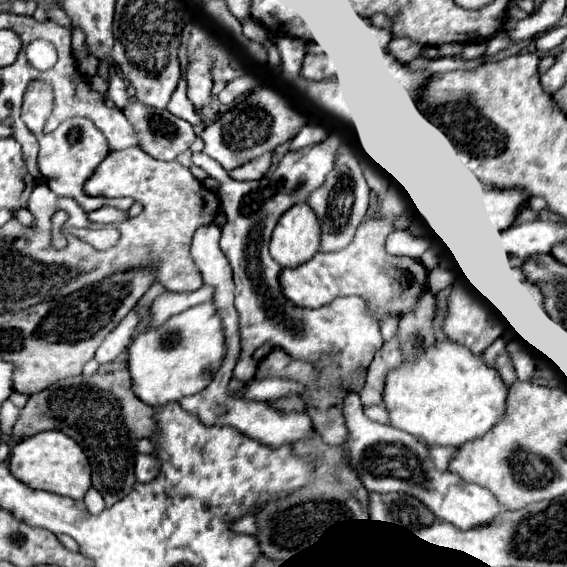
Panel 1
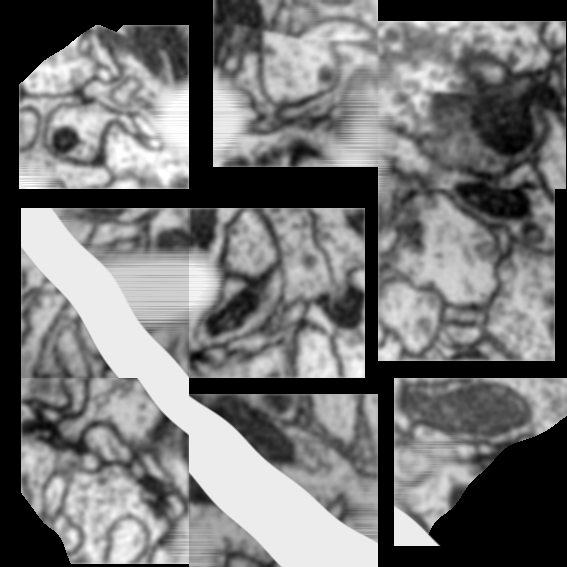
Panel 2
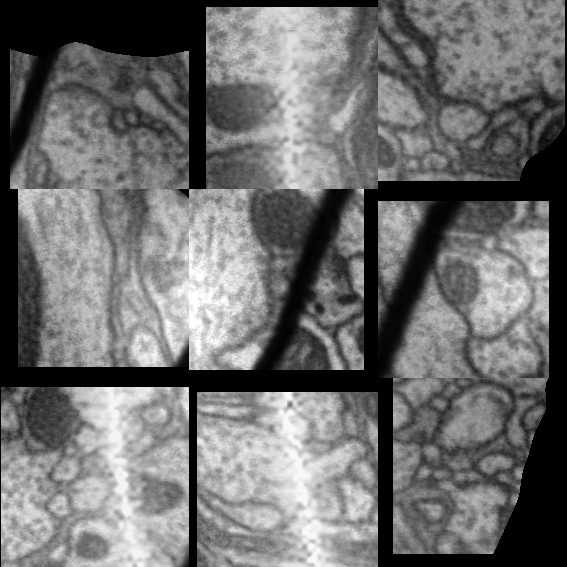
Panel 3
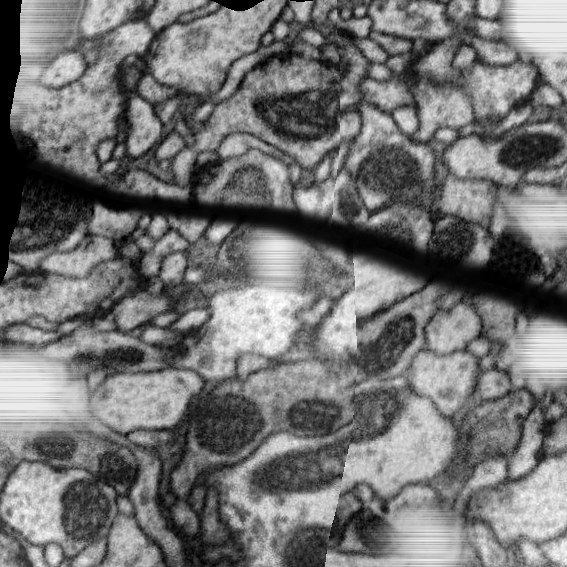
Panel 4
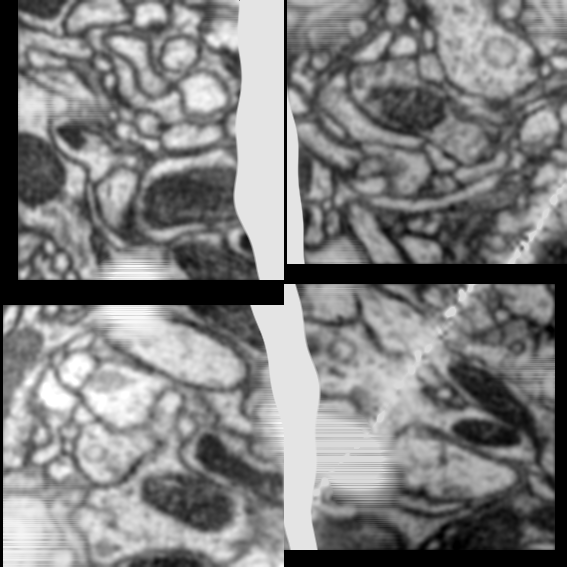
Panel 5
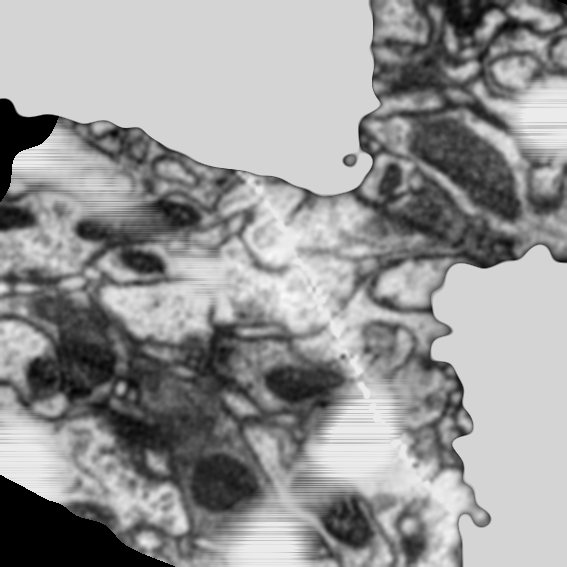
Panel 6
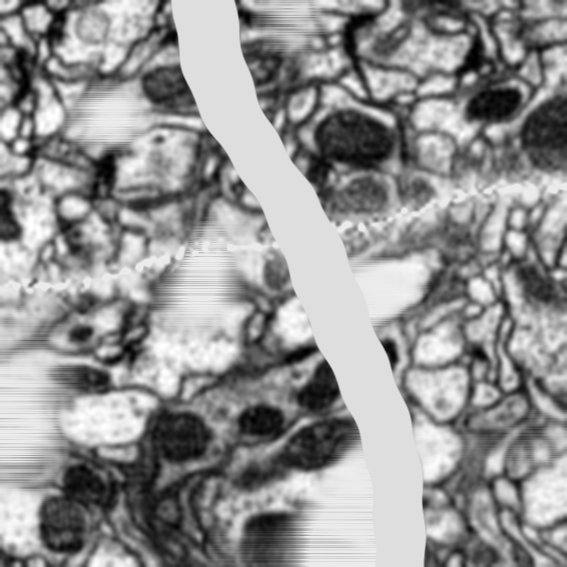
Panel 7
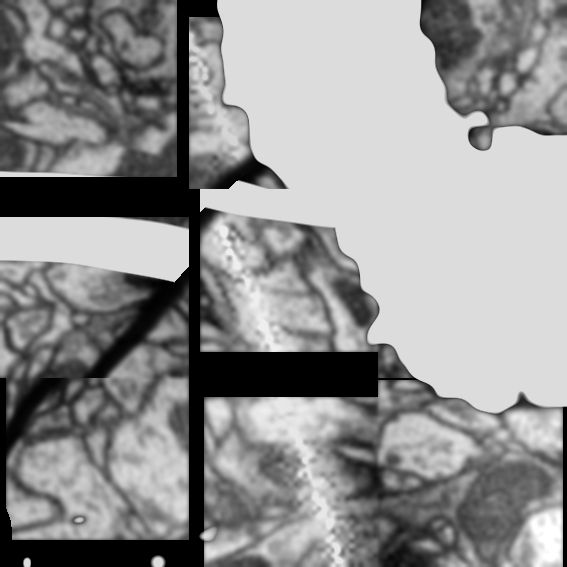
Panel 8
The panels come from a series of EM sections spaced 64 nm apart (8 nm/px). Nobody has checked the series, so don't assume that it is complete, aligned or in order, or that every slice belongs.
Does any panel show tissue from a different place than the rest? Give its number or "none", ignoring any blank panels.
3

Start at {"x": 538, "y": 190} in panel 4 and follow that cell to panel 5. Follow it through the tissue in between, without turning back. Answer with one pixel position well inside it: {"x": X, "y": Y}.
{"x": 113, "y": 196}

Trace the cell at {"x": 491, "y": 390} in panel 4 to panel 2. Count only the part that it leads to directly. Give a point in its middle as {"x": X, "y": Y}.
{"x": 466, "y": 335}

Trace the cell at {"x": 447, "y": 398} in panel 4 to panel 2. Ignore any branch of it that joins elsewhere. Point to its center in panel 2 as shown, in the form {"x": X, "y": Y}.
{"x": 413, "y": 315}

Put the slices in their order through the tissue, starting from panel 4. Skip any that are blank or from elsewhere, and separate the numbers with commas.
4, 7, 5, 6, 8, 2, 1

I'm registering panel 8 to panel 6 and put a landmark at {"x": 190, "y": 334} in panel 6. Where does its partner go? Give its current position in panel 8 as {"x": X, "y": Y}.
{"x": 397, "y": 458}

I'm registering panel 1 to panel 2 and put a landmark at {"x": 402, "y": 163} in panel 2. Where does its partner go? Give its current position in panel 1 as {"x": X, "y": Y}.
{"x": 298, "y": 423}

